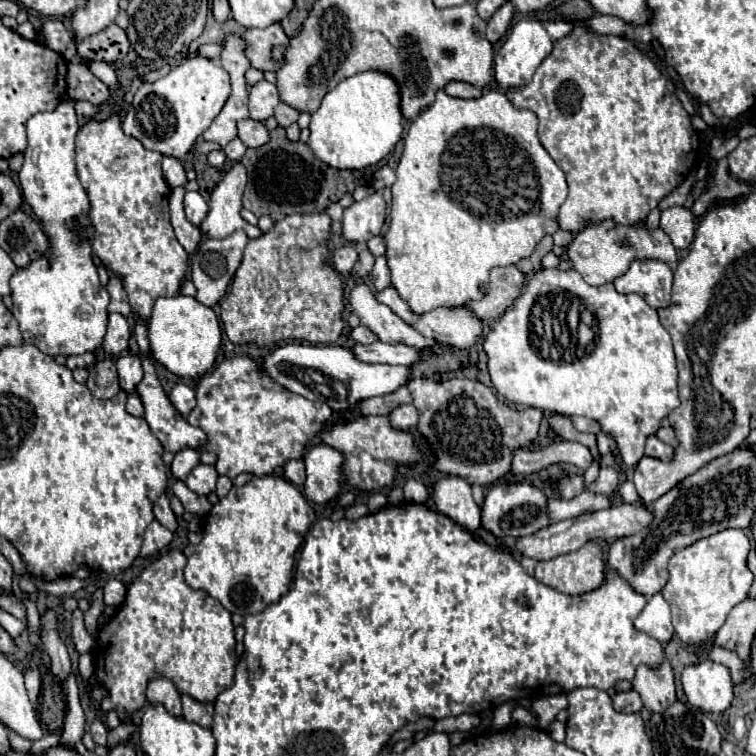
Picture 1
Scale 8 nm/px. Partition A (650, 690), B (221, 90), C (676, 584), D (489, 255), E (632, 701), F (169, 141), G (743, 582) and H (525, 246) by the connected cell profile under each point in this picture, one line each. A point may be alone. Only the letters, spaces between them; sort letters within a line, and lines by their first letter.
A
B F
C G
D H
E

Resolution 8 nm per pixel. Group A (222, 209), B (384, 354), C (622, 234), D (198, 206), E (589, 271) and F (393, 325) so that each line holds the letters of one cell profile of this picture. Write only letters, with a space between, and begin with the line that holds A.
A
B
C E
D
F

